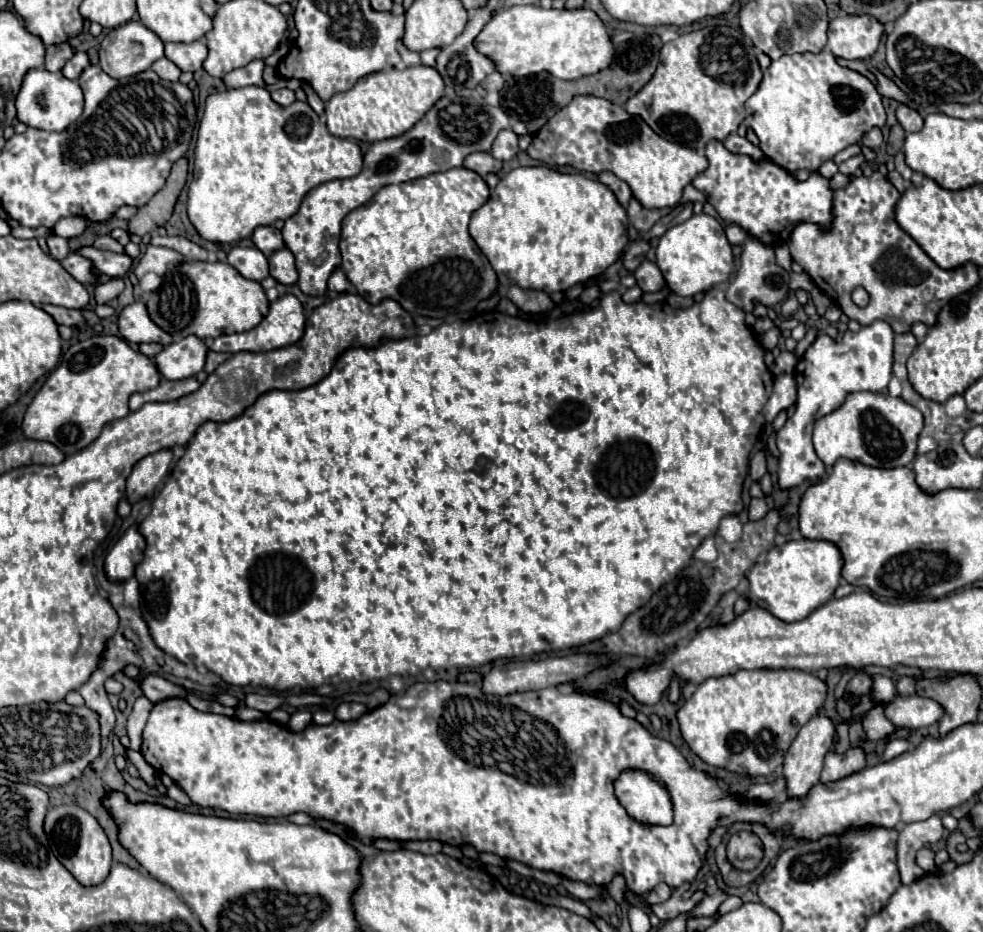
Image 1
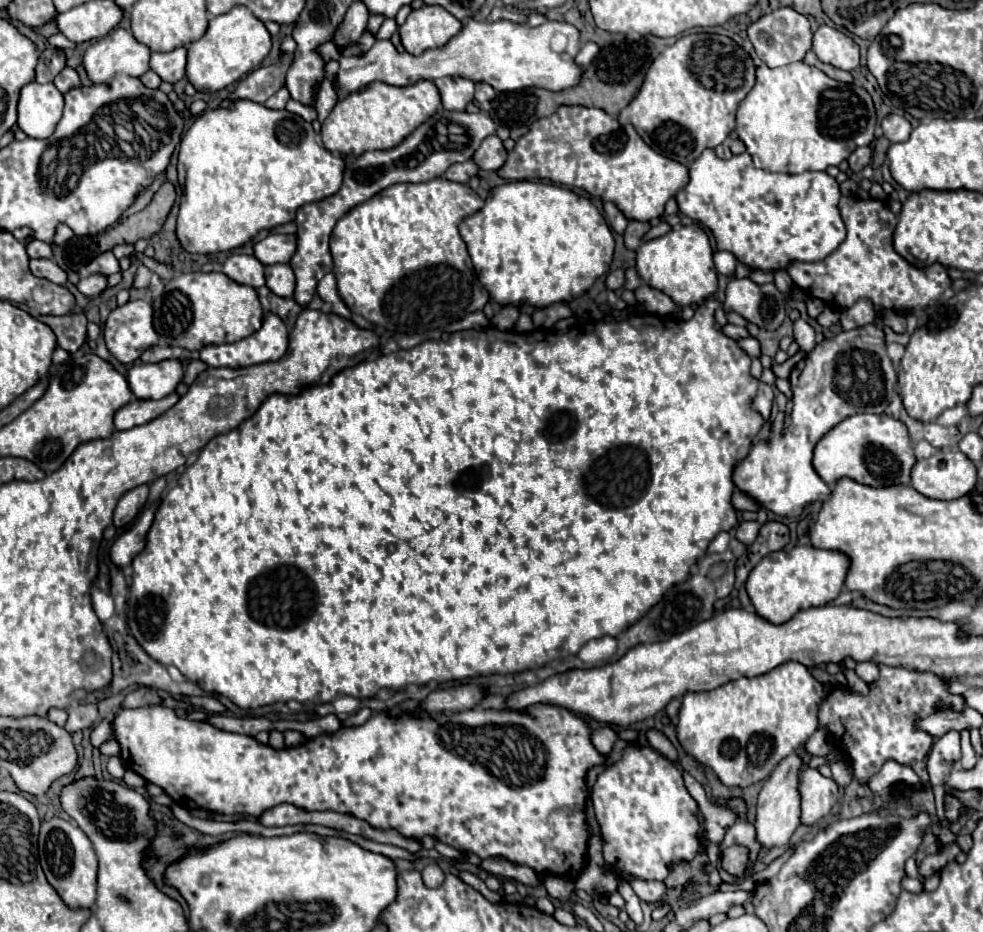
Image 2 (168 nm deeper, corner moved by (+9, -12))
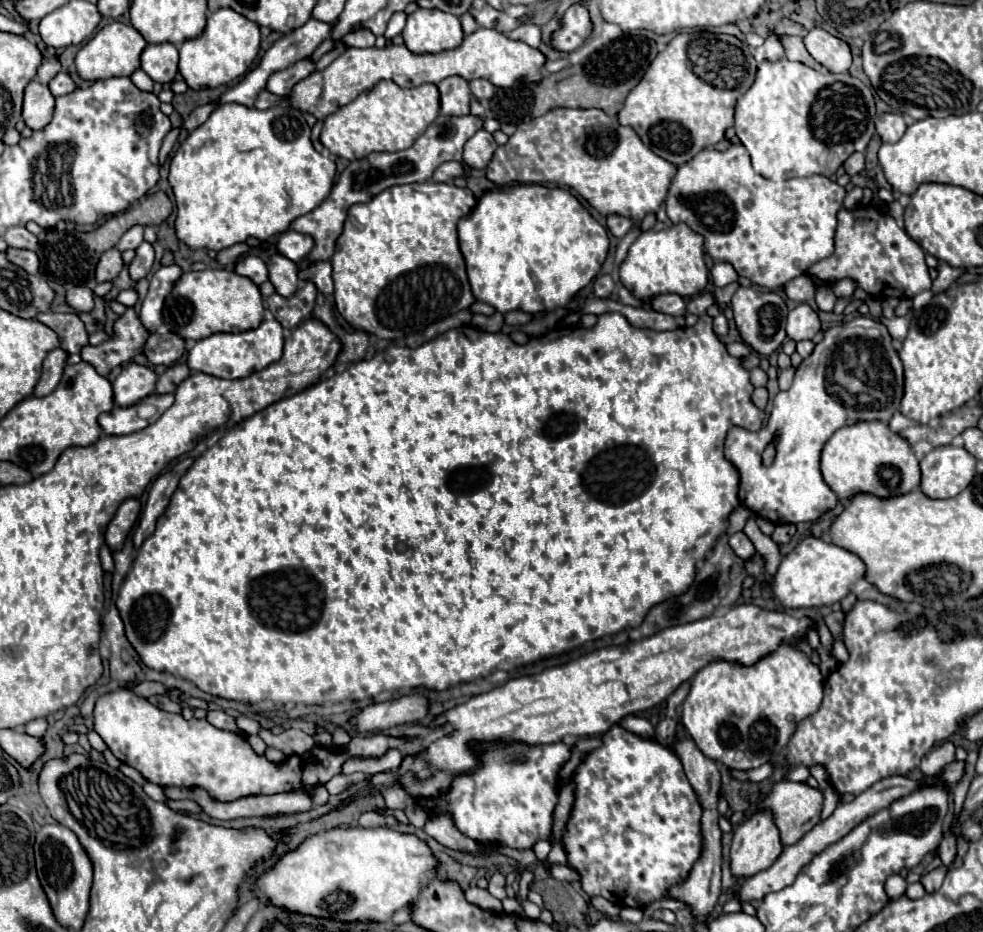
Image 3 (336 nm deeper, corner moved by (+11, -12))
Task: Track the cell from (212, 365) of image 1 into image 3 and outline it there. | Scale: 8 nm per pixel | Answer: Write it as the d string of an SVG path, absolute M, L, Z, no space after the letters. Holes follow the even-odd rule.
M176 363L172 367L168 367L156 383L156 391L158 393L172 393L186 377L190 375L190 367L186 363Z

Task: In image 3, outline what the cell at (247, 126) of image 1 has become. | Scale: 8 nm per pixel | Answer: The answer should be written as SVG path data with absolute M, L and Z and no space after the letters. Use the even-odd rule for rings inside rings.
M224 103L220 105L210 117L206 123L202 123L200 127L196 127L194 131L188 133L188 137L180 143L176 155L172 157L170 161L170 185L172 185L172 191L176 195L176 235L178 239L188 245L190 249L214 249L214 251L220 251L220 249L226 249L226 247L232 247L236 243L242 243L246 241L248 237L256 237L260 241L266 241L266 239L274 239L278 237L280 233L284 233L290 223L300 217L300 215L306 215L308 211L312 211L314 207L318 207L324 199L328 199L332 187L334 187L334 177L336 177L336 163L330 161L328 157L320 155L312 141L310 141L310 127L308 123L304 121L302 117L302 111L284 103L284 105L276 105L276 107L270 107L266 111L258 111L254 107L244 107L240 103Z

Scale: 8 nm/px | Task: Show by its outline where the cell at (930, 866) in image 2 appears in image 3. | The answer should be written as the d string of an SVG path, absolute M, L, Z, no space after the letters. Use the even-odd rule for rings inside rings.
M940 865L940 867L936 867L934 871L922 875L922 881L920 881L920 883L924 885L924 889L926 889L928 893L934 893L934 891L940 889L940 885L942 885L946 873L948 873L948 869L946 869L944 865Z

